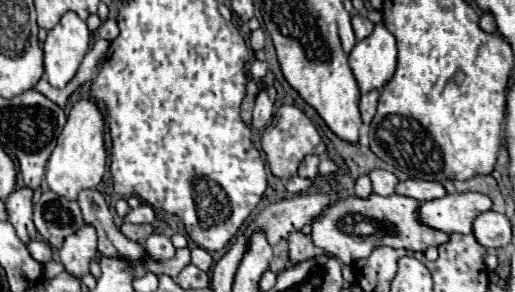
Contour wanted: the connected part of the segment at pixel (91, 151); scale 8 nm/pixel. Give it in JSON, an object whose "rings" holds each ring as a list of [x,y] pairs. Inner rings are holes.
{"rings":[[[80,99],[72,105],[68,123],[58,137],[58,145],[52,151],[46,165],[46,181],[48,187],[66,197],[76,199],[80,189],[94,189],[104,175],[106,169],[106,145],[104,145],[104,117],[94,99]]]}

